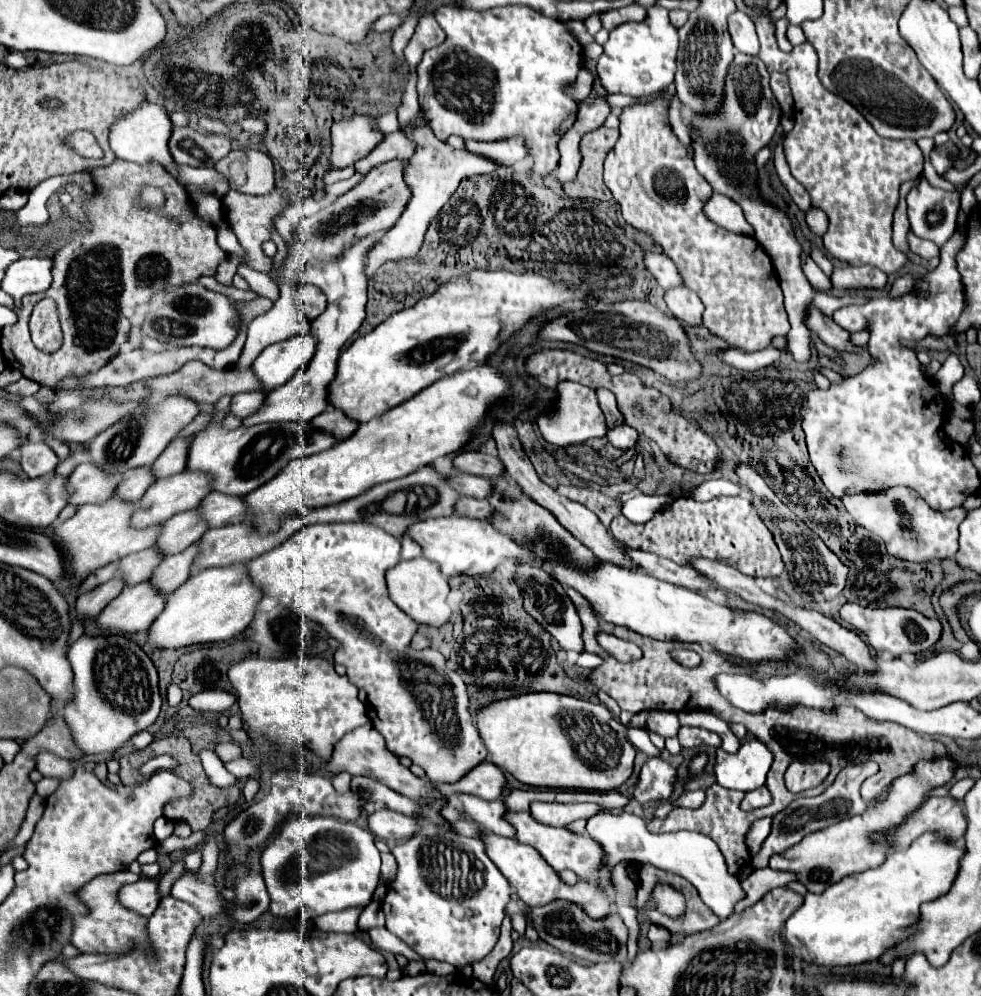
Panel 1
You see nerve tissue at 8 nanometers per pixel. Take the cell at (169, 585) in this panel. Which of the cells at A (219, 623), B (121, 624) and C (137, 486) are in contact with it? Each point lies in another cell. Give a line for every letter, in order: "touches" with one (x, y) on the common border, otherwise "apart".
A: touches (181, 584)
B: touches (158, 587)
C: apart

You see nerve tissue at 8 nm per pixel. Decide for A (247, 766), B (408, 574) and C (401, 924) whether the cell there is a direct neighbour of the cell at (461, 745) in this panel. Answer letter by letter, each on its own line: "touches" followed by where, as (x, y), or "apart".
A: apart
B: touches (391, 598)
C: touches (463, 774)

